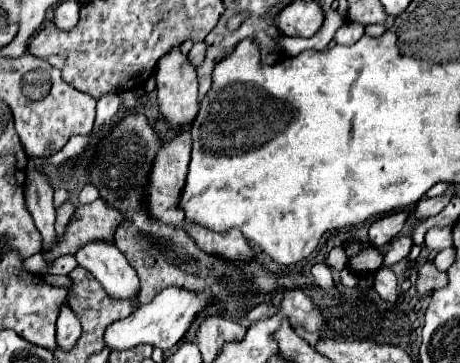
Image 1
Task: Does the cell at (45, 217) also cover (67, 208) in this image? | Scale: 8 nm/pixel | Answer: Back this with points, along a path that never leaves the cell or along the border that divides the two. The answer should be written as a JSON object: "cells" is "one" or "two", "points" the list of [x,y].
{"cells":"two","points":[[56,209],[56,221],[54,226],[58,238]]}

